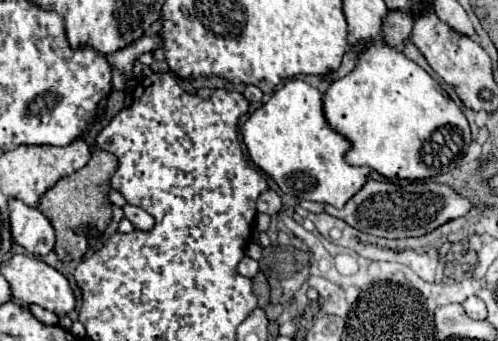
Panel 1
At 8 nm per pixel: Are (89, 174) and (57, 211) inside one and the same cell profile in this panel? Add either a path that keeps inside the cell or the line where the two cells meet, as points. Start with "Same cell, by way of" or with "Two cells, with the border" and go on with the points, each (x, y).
Same cell, by way of (70, 190)

